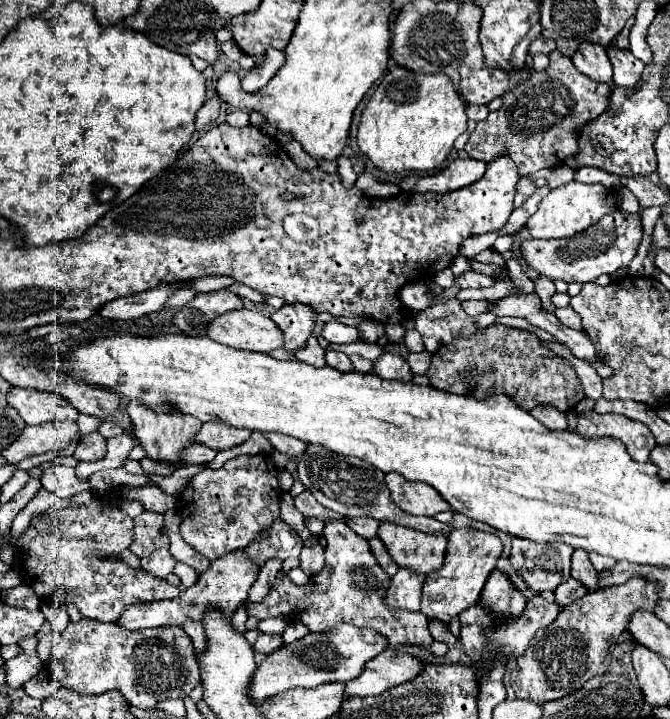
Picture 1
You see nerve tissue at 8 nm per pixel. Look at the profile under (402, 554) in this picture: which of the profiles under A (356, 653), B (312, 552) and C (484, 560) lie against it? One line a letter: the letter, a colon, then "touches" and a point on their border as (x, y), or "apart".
A: apart
B: apart
C: touches (443, 560)

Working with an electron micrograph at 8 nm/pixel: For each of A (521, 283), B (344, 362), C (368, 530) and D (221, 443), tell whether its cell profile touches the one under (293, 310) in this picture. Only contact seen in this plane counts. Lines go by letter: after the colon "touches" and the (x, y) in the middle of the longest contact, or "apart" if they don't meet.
A: apart
B: apart
C: apart
D: apart

